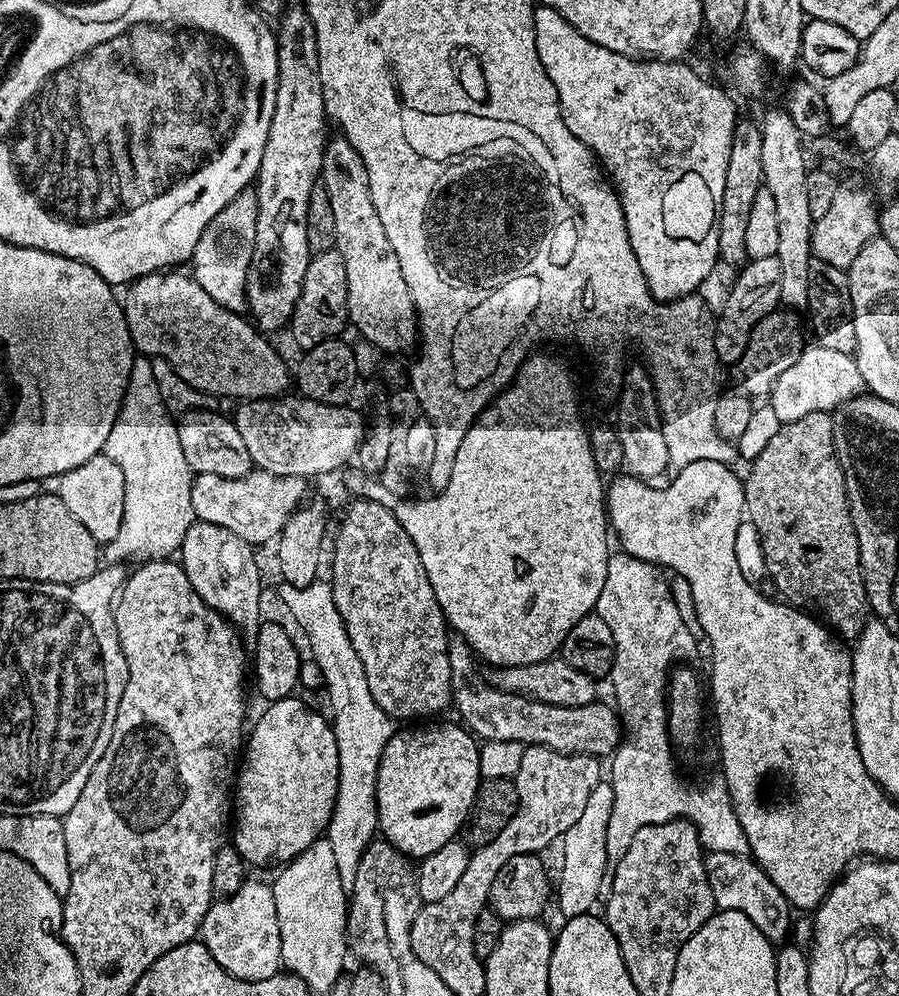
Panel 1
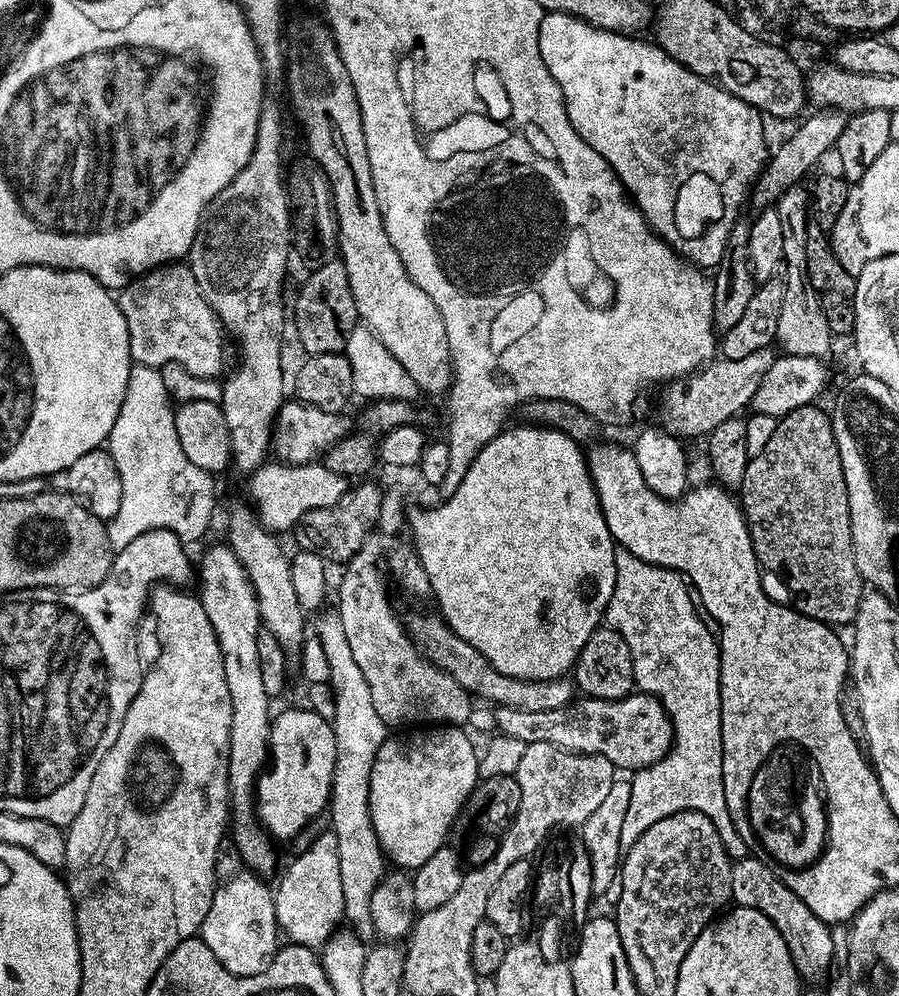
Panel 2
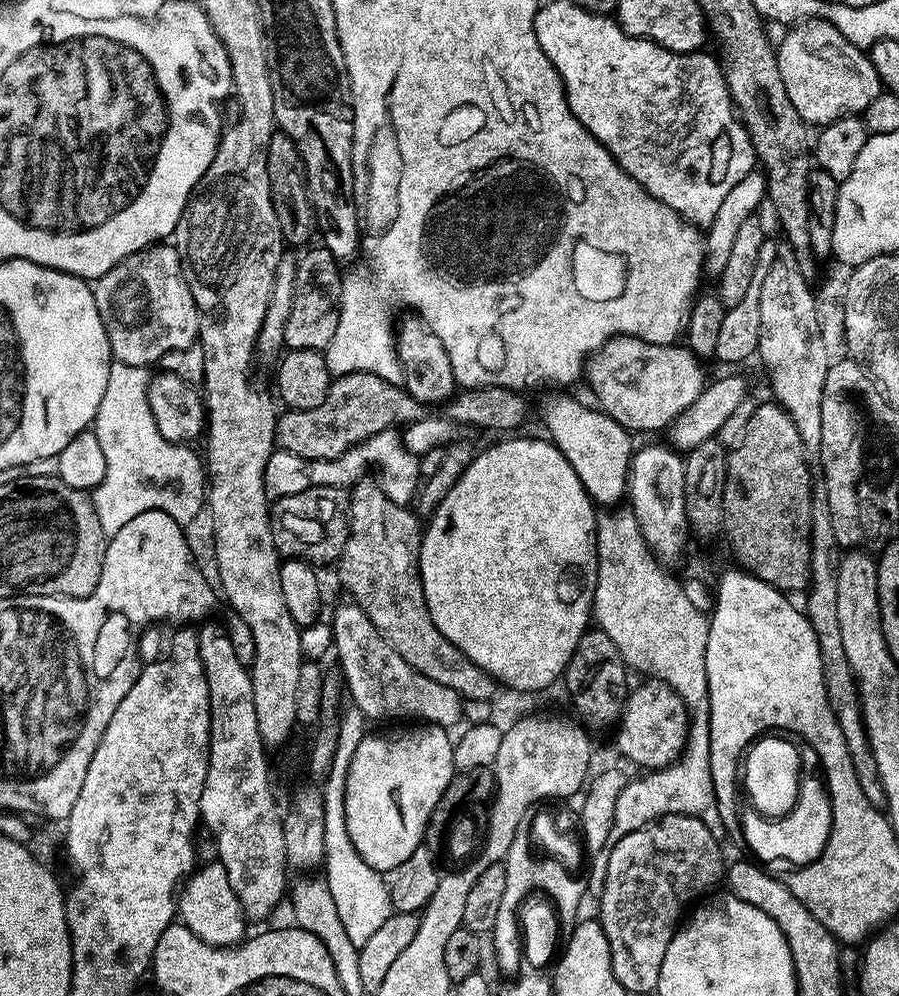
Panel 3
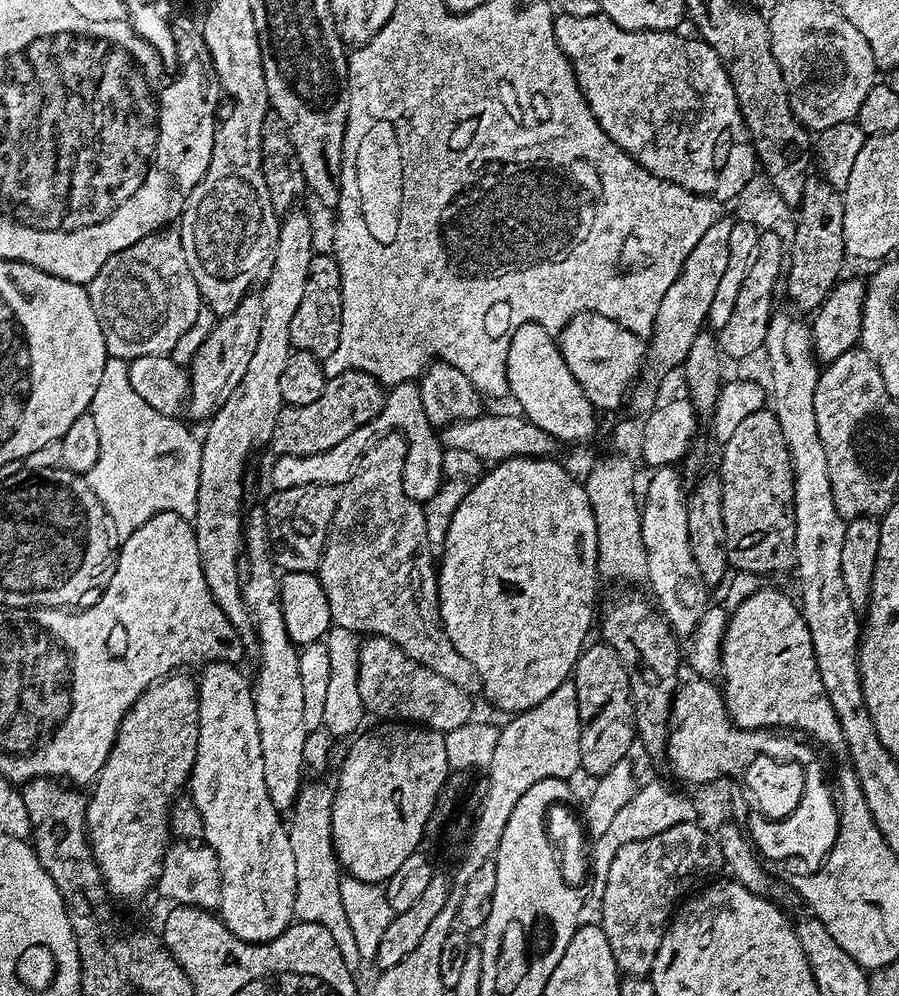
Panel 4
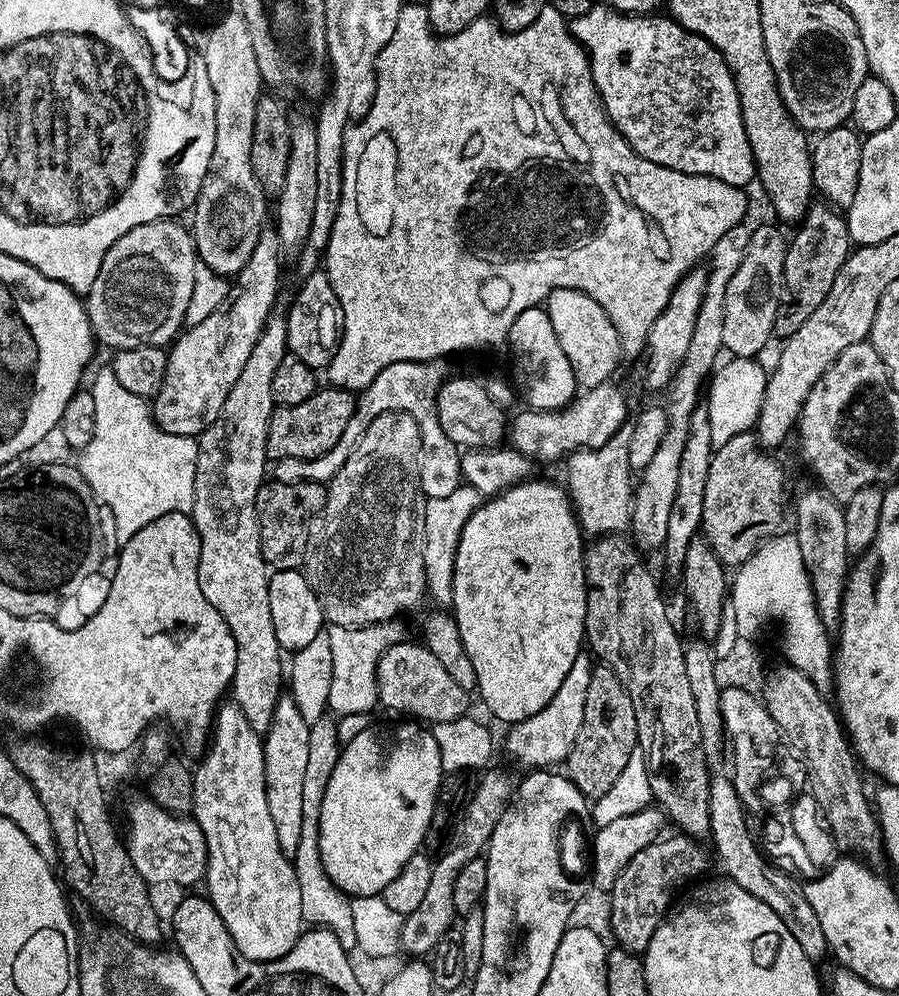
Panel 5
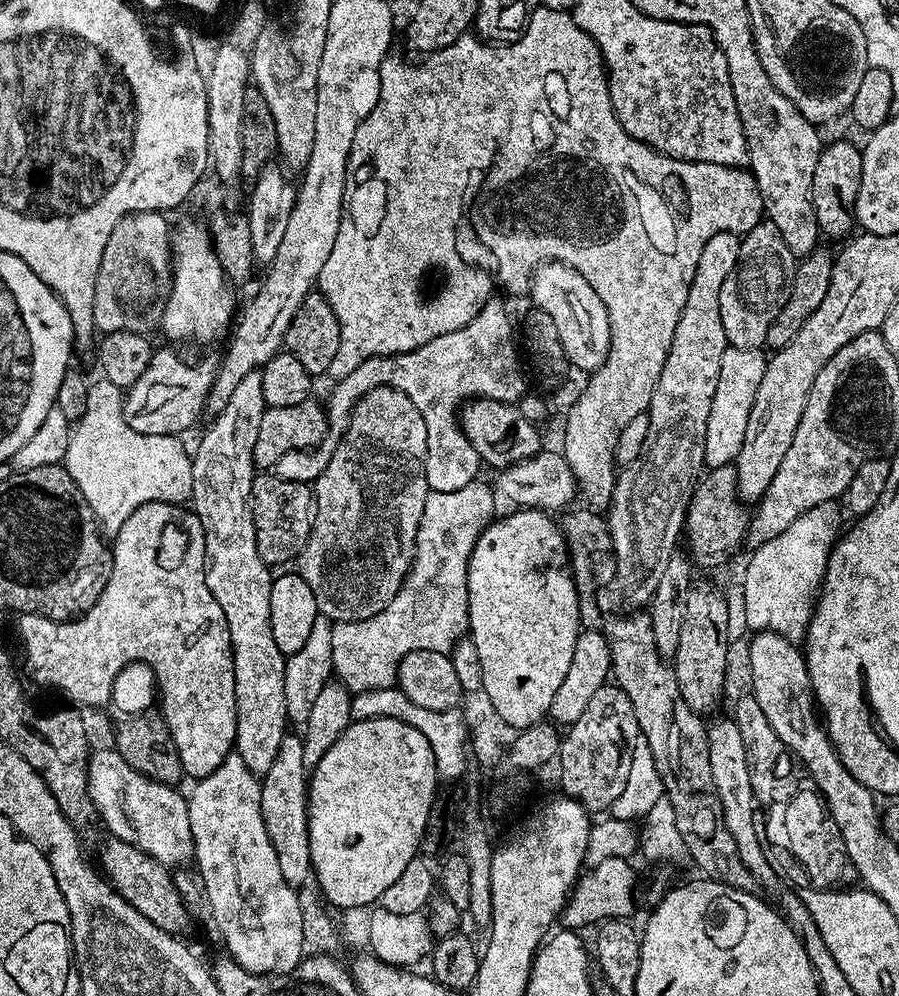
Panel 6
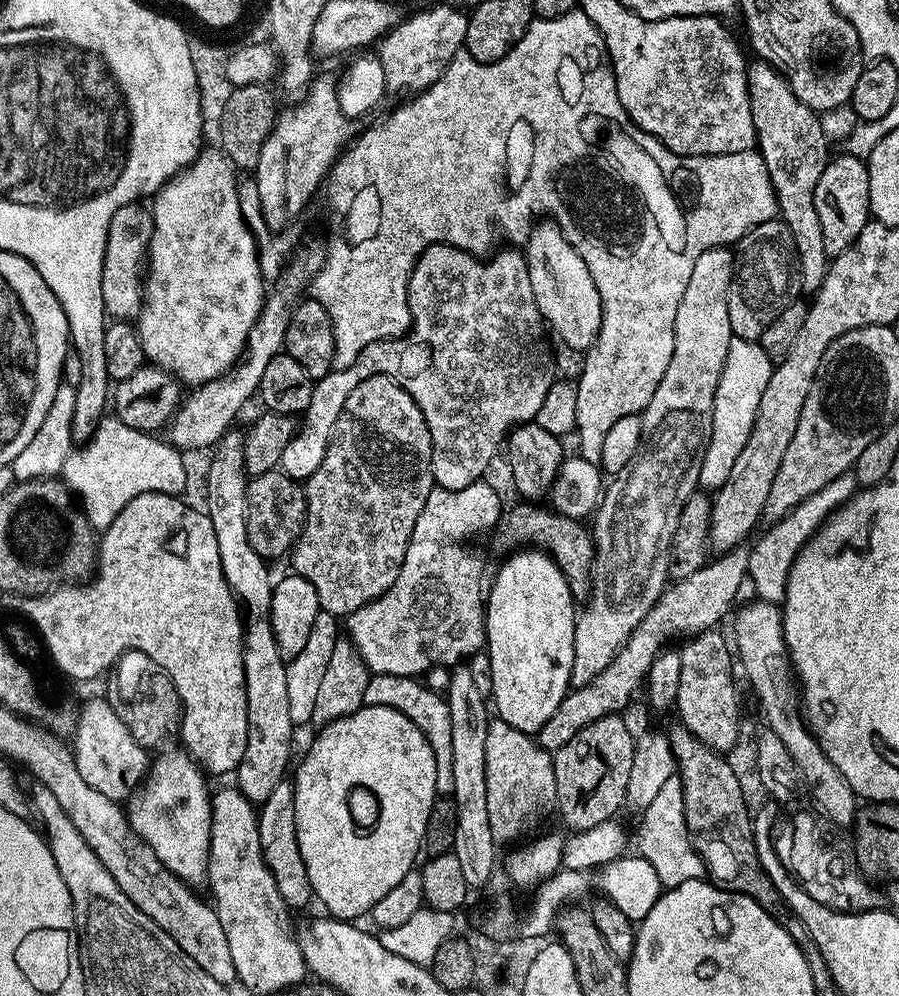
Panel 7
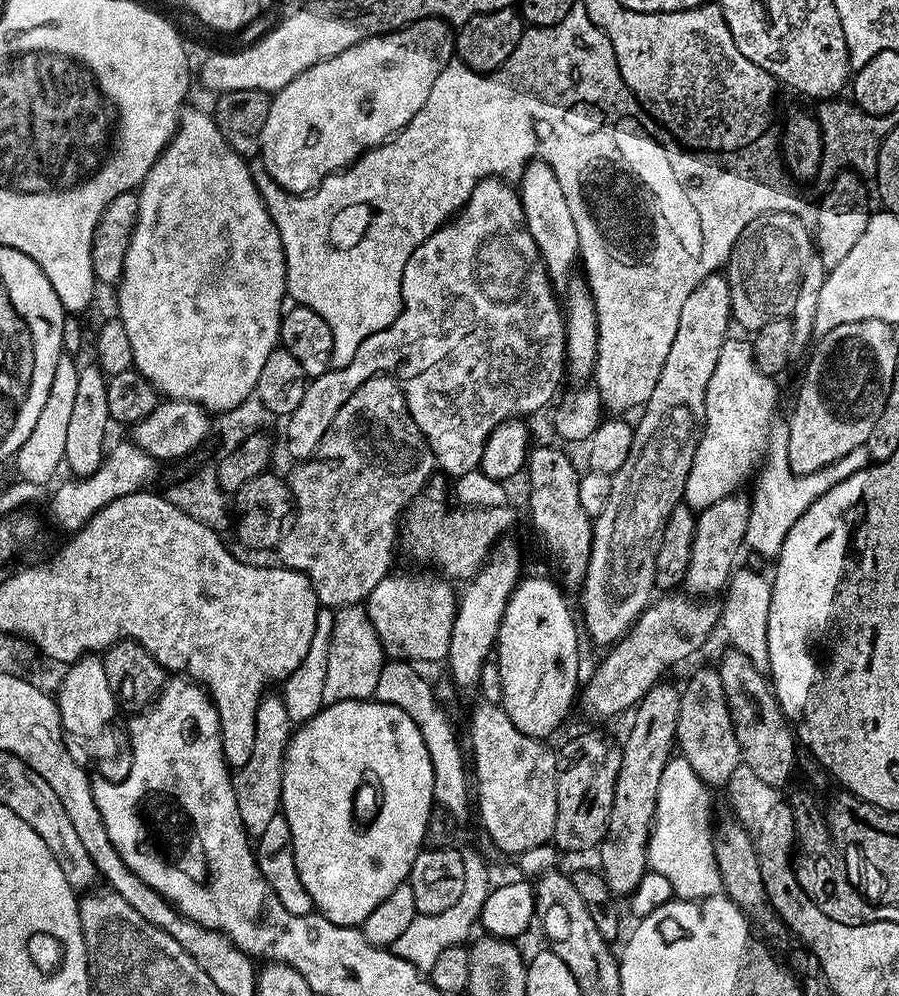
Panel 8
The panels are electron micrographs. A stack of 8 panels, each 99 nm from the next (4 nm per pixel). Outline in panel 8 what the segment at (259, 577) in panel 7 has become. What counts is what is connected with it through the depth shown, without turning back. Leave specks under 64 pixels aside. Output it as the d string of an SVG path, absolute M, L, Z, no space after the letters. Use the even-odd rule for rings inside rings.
M264 695L260 699L258 714L254 722L254 750L250 753L246 766L235 769L232 777L234 798L238 802L238 818L242 818L242 826L248 832L249 837L261 836L271 819L281 815L284 755L293 731L294 724L286 712L283 699L279 695Z

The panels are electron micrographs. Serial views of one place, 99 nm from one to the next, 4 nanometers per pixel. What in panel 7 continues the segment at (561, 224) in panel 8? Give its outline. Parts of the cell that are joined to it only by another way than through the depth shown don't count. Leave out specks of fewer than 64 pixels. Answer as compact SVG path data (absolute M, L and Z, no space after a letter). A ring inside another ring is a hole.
M540 222L535 225L526 241L526 259L530 270L530 286L534 290L534 302L542 314L545 325L556 331L556 336L568 348L577 354L583 354L595 345L602 322L602 302L598 294L598 286L594 286L594 278L590 278L590 270L586 270L586 262L566 242L562 230L555 222Z

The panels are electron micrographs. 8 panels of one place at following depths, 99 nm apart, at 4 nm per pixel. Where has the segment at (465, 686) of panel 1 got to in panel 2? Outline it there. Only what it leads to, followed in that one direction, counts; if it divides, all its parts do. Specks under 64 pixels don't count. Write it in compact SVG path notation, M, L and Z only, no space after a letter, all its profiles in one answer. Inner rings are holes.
M642 691L623 696L621 700L576 698L571 703L554 710L496 708L494 714L496 714L495 731L501 736L518 739L522 745L546 742L564 748L568 752L581 752L584 756L601 756L608 760L613 769L632 768L631 770L639 770L656 763L668 751L674 735L671 721L659 700Z

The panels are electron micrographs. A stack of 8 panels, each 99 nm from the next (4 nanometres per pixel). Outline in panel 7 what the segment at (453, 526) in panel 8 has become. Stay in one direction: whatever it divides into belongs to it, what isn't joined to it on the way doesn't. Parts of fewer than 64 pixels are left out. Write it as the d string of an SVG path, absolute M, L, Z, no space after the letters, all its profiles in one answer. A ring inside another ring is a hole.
M519 502L512 509L505 511L496 523L490 539L498 551L511 554L525 546L535 546L552 557L562 570L566 582L573 594L591 593L592 566L596 558L596 541L592 539L589 525L584 520L563 516L551 507L540 502Z

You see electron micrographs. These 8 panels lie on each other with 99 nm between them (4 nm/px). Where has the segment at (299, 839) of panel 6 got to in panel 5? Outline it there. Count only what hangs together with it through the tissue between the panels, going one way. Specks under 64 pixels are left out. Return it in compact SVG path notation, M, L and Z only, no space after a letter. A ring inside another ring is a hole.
M288 694L281 695L280 701L274 706L274 718L270 718L270 726L267 732L263 733L264 741L264 777L266 778L266 806L270 806L270 818L274 821L274 830L278 833L278 846L282 846L282 850L286 855L292 858L295 851L298 850L298 840L301 835L302 827L302 785L306 783L306 762L310 759L310 726L302 718L301 711L295 706L295 702Z

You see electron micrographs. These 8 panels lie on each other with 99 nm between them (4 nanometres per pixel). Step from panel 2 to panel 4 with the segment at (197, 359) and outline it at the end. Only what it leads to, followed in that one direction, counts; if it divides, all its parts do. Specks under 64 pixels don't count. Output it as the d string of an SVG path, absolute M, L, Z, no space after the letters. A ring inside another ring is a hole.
M164 230L118 250L87 285L109 356L133 360L142 354L168 354L202 312L198 282L190 274L179 231Z

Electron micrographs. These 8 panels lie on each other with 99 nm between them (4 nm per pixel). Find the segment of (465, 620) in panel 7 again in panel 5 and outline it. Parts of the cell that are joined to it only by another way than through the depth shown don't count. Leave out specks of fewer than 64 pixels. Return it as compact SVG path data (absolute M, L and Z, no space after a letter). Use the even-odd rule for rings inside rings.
M461 483L448 496L428 500L422 508L422 539L424 542L424 569L428 583L427 595L432 596L444 606L451 605L452 587L454 586L454 558L458 554L458 542L470 514L478 510L482 495L474 486ZM399 619L387 620L381 624L371 624L361 628L347 628L337 624L328 624L326 631L330 638L331 657L333 659L333 678L330 679L330 694L327 711L336 712L337 717L344 715L362 715L371 713L372 707L377 707L378 697L376 694L376 671L382 654L390 646L405 643L404 628Z

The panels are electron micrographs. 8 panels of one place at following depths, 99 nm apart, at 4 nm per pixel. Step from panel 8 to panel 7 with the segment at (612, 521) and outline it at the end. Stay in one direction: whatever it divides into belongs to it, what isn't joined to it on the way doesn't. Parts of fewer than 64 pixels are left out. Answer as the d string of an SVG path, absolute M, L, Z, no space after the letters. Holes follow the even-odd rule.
M725 246L722 248L711 248L702 254L698 254L698 262L694 262L694 271L690 274L690 282L686 285L686 294L682 294L682 302L678 302L678 314L674 314L674 354L670 354L670 366L666 366L666 374L662 374L662 382L658 382L658 390L654 390L654 398L645 406L641 420L641 438L638 450L634 458L622 469L611 477L610 483L603 489L603 499L594 513L594 519L590 524L592 539L596 541L596 558L592 566L592 590L587 597L588 605L576 617L576 629L574 630L574 666L572 667L573 689L586 686L618 654L618 650L630 638L630 634L646 618L646 614L656 605L658 598L664 593L669 583L668 563L670 562L670 542L674 538L674 530L678 530L678 514L682 514L682 506L686 498L690 498L692 492L697 491L700 483L700 471L702 470L702 458L706 454L706 446L712 437L712 415L714 414L714 394L718 390L718 378L722 374L722 366L726 358L726 350L730 350L730 342L733 335L730 326L730 310L728 309L728 291L731 288L733 274L733 249Z

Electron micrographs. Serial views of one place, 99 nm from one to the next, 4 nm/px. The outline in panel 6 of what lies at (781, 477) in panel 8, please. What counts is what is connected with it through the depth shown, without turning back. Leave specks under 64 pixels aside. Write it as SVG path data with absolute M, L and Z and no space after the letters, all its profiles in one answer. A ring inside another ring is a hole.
M836 502L814 506L814 510L806 510L806 514L794 518L778 538L770 538L770 542L751 553L752 557L744 568L744 620L752 627L753 633L777 632L793 642L803 641L808 635L808 623L812 620L814 605L824 582L828 556L842 532L840 510L842 512L841 505Z

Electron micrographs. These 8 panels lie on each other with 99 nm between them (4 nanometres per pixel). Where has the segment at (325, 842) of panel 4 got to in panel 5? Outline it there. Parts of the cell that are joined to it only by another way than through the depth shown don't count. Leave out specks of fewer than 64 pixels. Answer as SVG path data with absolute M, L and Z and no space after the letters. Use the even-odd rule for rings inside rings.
M323 718L310 727L310 759L306 762L306 783L302 785L302 827L298 840L298 850L292 857L298 888L301 891L302 916L305 923L324 927L335 934L343 948L351 951L356 947L352 900L340 892L330 881L322 865L320 844L320 815L322 798L326 795L326 782L334 774L334 766L340 757L342 745L336 733L336 725L331 719Z

